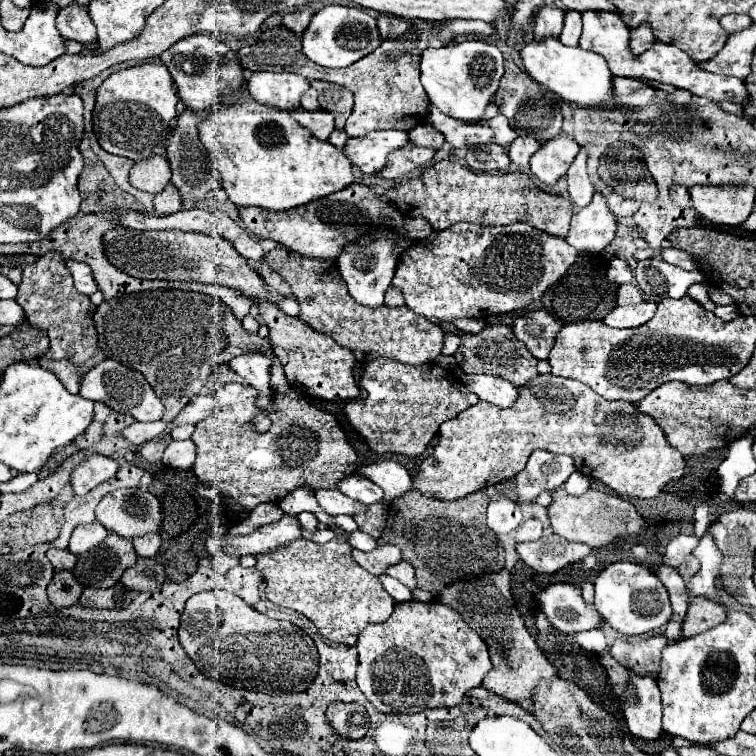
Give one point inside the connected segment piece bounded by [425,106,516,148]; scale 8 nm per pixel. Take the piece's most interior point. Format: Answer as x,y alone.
458,133

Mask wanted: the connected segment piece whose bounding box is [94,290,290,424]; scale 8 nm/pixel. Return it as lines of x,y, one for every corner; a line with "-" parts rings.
146,290
128,294
122,298
106,300
98,306
98,312
94,314
94,324
98,330
98,342
100,348
114,360
126,364
128,368
134,368
144,374
156,396
164,402
166,412
162,420
168,424
174,420
174,416
200,392
200,388
206,384
212,368
216,364
228,362
234,356
240,356
244,352
260,348
268,356
274,358
272,366
272,380
270,386
274,392
288,392
290,386
286,382
286,376
280,368
280,360
272,354
268,338
260,338
258,334
250,334
242,328
240,320
232,314
232,310
218,298
212,298
208,294
198,292
186,292
186,290

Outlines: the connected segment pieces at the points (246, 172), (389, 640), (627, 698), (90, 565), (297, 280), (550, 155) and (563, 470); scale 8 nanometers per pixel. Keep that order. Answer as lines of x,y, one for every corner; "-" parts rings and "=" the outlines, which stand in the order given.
244,90
244,96
236,96
236,100
226,100
226,104
212,108
208,118
198,124
198,134
208,148
212,170
218,174
230,202
240,208
260,206
274,212
288,210
338,192
354,182
352,164
342,154
342,150
332,146
328,140
318,140
312,136
288,112
272,108
270,104
256,102
248,90
=
438,600
434,602
400,602
394,614
382,624
368,624
358,642
358,688
376,706
378,712
416,714
428,708
458,706
462,698
492,670
486,642
462,620
462,616
=
608,648
600,654
600,662
608,672
608,684
612,686
614,696
618,698
624,718
626,718
626,726
632,732
632,736
642,738
642,740
656,740
662,732
662,701
661,693
658,690
658,684
652,676
640,676
636,672
632,672
626,666
620,666
608,652
=
110,532
100,546
92,548
92,552
78,556
76,568
72,568
72,572
84,588
110,588
134,562
136,552
132,542
=
276,246
266,254
266,262
290,284
296,302
300,304
298,318
310,324
314,330
328,334
340,346
350,348
358,362
370,362
378,356
388,356
404,364
432,362
444,344
444,332
424,316
418,316
406,306
388,308
364,308
348,296
348,288
340,276
340,270
332,260
312,260
292,252
284,246
=
558,134
538,148
538,152
530,160
530,168
542,184
554,184
562,178
570,164
574,162
580,146
568,134
=
546,450
532,452
526,468
516,476
518,502
532,502
540,492
560,488
574,470
572,456
560,456

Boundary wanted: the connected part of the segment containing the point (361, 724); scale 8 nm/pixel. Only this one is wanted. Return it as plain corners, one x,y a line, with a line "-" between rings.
334,702
328,706
326,716
334,730
348,740
360,740
368,732
368,712
356,702

